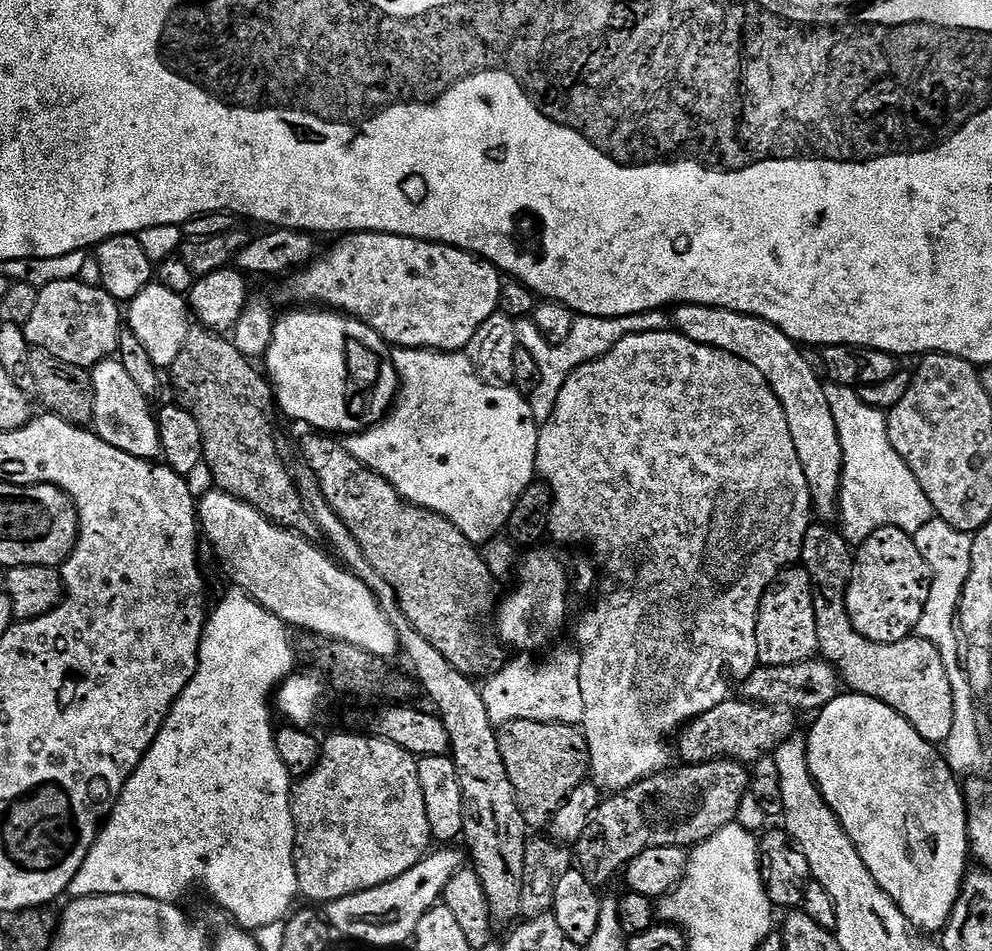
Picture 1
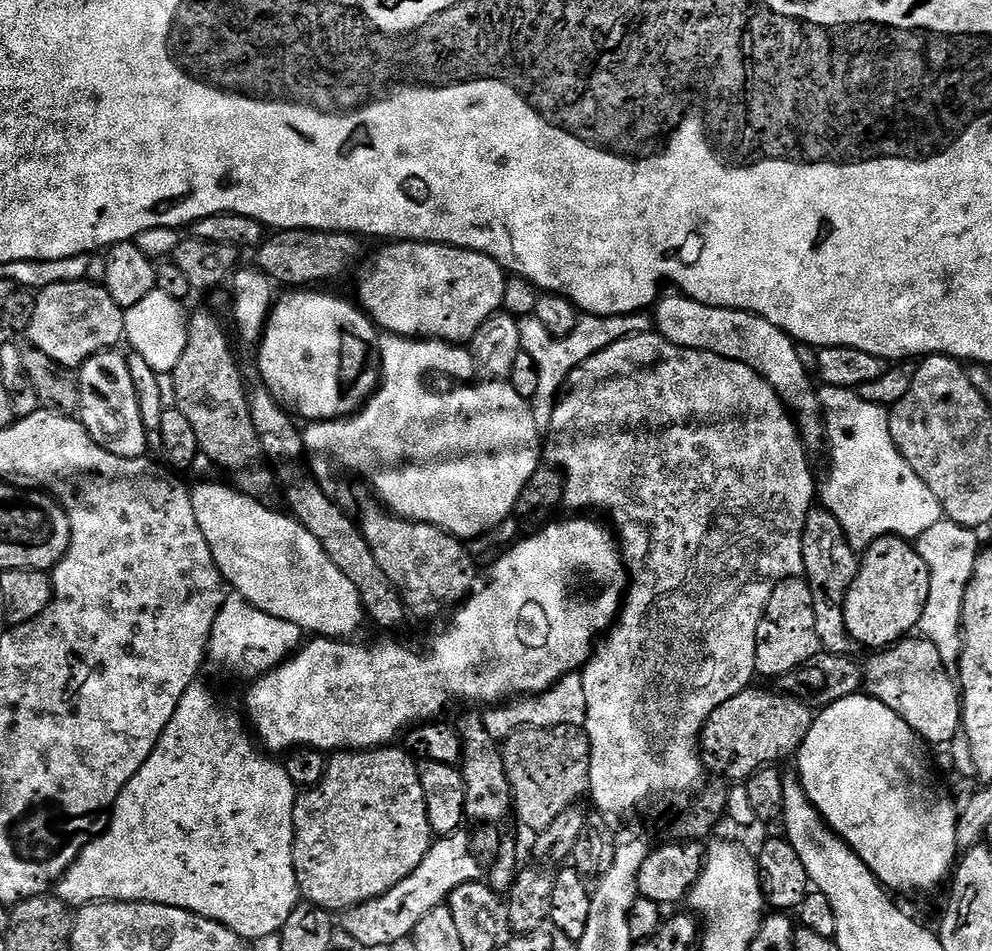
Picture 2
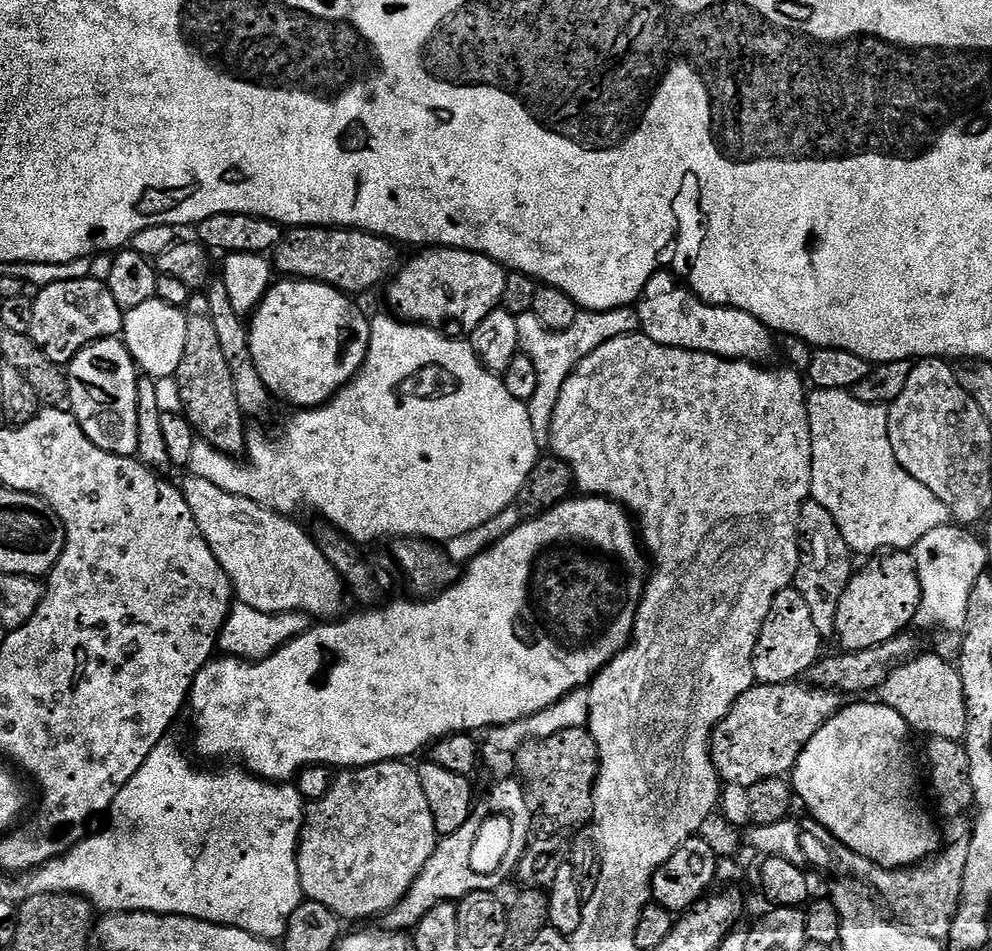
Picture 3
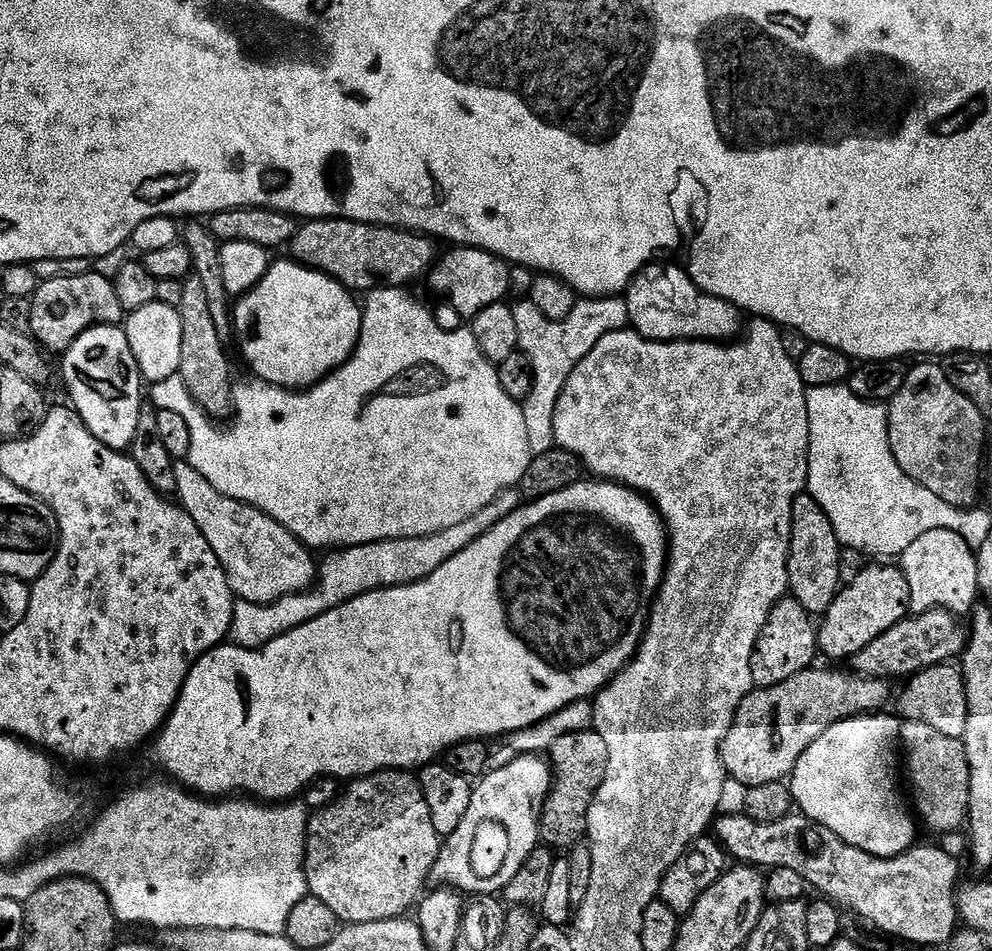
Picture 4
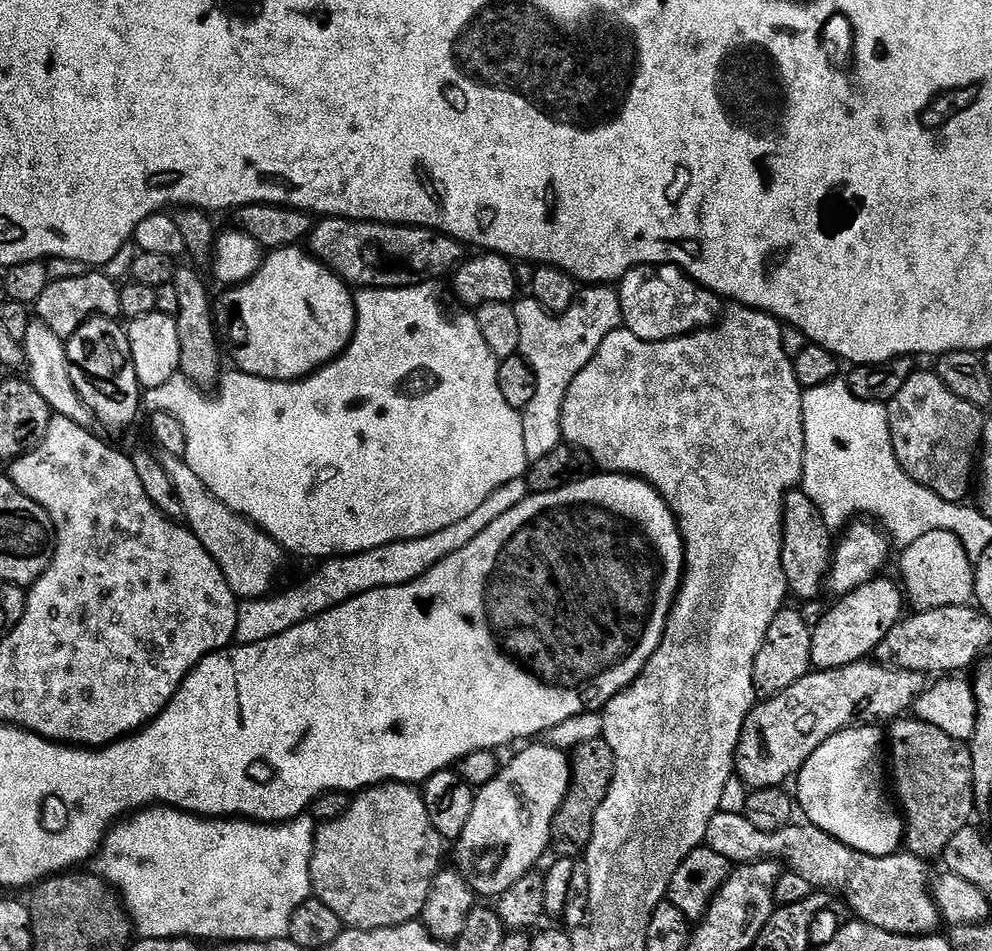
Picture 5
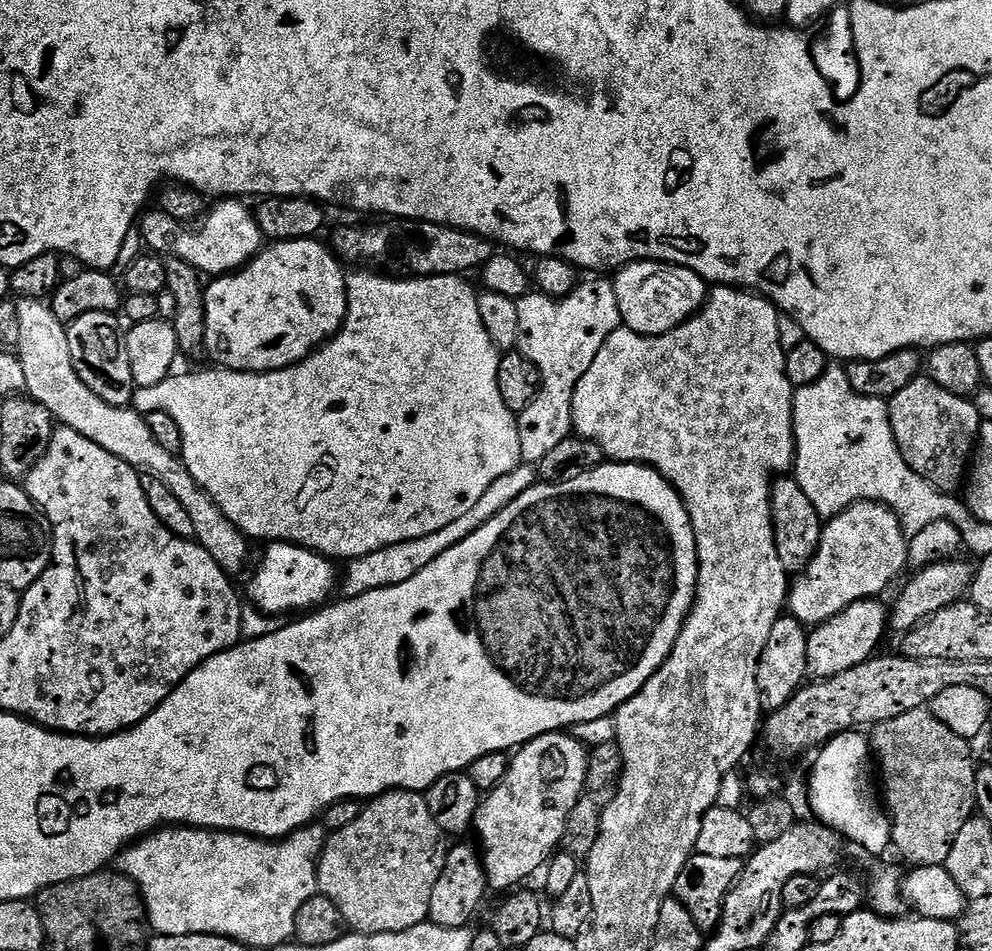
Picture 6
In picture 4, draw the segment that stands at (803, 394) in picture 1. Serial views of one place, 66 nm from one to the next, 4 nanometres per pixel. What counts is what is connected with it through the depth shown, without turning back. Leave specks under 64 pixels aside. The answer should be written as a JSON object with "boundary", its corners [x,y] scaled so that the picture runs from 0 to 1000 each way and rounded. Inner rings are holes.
{"boundary":[[[658,275],[648,282],[633,302],[631,314],[633,317],[633,339],[636,348],[650,353],[653,358],[672,360],[674,358],[720,358],[723,360],[738,360],[747,352],[746,335],[748,329],[736,318],[720,313],[712,309],[700,298],[684,277]]]}

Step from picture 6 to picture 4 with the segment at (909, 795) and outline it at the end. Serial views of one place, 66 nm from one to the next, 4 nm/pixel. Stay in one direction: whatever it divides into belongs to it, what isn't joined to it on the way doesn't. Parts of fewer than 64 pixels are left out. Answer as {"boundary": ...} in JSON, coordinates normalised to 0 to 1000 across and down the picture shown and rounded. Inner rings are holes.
{"boundary":[[[916,757],[907,762],[907,782],[909,783],[909,799],[915,802],[915,824],[919,828],[917,841],[921,846],[922,857],[926,865],[931,866],[940,875],[967,875],[973,870],[978,848],[978,801],[974,801],[974,789],[969,776],[957,776],[947,768],[932,763],[930,759]]]}

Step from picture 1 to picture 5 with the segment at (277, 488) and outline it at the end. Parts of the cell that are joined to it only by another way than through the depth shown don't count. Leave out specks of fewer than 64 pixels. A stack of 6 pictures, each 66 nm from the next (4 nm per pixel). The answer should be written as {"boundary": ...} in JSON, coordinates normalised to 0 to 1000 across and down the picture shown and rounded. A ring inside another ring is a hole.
{"boundary":[[[194,280],[176,283],[175,304],[177,303],[178,324],[176,333],[181,361],[181,391],[193,404],[210,410],[221,401],[224,394],[223,359],[220,356],[220,336],[216,331],[216,311],[214,315],[213,309],[210,308],[210,299],[205,292],[207,291]],[[218,353],[220,359],[218,359]]]}

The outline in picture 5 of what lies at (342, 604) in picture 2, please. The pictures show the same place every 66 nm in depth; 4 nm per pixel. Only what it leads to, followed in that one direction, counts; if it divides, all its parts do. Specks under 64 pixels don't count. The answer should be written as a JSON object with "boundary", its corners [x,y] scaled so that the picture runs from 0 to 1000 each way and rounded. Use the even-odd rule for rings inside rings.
{"boundary":[[[165,479],[167,498],[175,506],[175,515],[179,515],[179,524],[183,524],[183,536],[189,554],[208,574],[212,587],[220,591],[228,612],[234,617],[234,623],[239,629],[256,631],[269,628],[275,621],[274,613],[286,593],[287,577],[282,575],[281,570],[268,563],[258,551],[252,550],[247,543],[242,543],[232,532],[220,528],[216,519],[192,494],[192,490],[179,479]]]}

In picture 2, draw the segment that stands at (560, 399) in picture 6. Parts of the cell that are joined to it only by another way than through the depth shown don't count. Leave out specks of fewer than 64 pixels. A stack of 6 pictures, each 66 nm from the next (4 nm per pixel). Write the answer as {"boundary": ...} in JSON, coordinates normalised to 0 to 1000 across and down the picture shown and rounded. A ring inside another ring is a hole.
{"boundary":[[[637,328],[633,332],[595,332],[586,331],[579,347],[571,354],[556,354],[546,343],[546,339],[537,330],[524,332],[524,364],[527,370],[538,376],[542,385],[542,414],[535,421],[538,444],[544,455],[551,455],[556,436],[560,430],[560,422],[567,409],[573,403],[574,393],[591,376],[603,372],[611,364],[623,360],[632,353],[643,353],[647,349],[657,349],[659,336],[649,328]]]}

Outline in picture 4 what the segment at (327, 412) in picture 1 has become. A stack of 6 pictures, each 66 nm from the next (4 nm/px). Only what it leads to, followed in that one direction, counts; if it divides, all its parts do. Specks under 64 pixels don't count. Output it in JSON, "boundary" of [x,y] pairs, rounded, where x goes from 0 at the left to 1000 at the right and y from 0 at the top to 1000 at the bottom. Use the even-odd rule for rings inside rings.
{"boundary":[[[287,271],[279,275],[271,277],[270,286],[257,299],[250,307],[245,308],[241,312],[243,315],[237,317],[236,323],[233,325],[234,340],[236,349],[239,354],[246,353],[246,379],[254,386],[253,394],[261,397],[268,404],[275,404],[281,408],[293,408],[295,410],[305,410],[314,408],[317,404],[329,399],[333,392],[344,387],[350,379],[357,372],[357,368],[361,364],[361,358],[365,351],[365,334],[367,333],[364,321],[361,319],[360,312],[347,303],[337,292],[333,292],[324,286],[318,286],[316,282],[308,282],[305,278],[298,277],[293,271]]]}

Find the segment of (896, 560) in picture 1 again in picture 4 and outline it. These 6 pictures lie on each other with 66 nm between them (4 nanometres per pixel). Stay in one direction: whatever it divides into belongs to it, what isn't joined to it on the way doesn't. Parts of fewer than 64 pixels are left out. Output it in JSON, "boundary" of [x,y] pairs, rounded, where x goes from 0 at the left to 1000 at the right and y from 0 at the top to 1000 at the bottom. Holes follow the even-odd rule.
{"boundary":[[[879,591],[872,601],[852,613],[841,629],[837,641],[825,656],[825,681],[839,694],[858,695],[865,683],[873,683],[881,671],[893,667],[897,658],[916,647],[917,616],[910,601],[899,591]]]}

